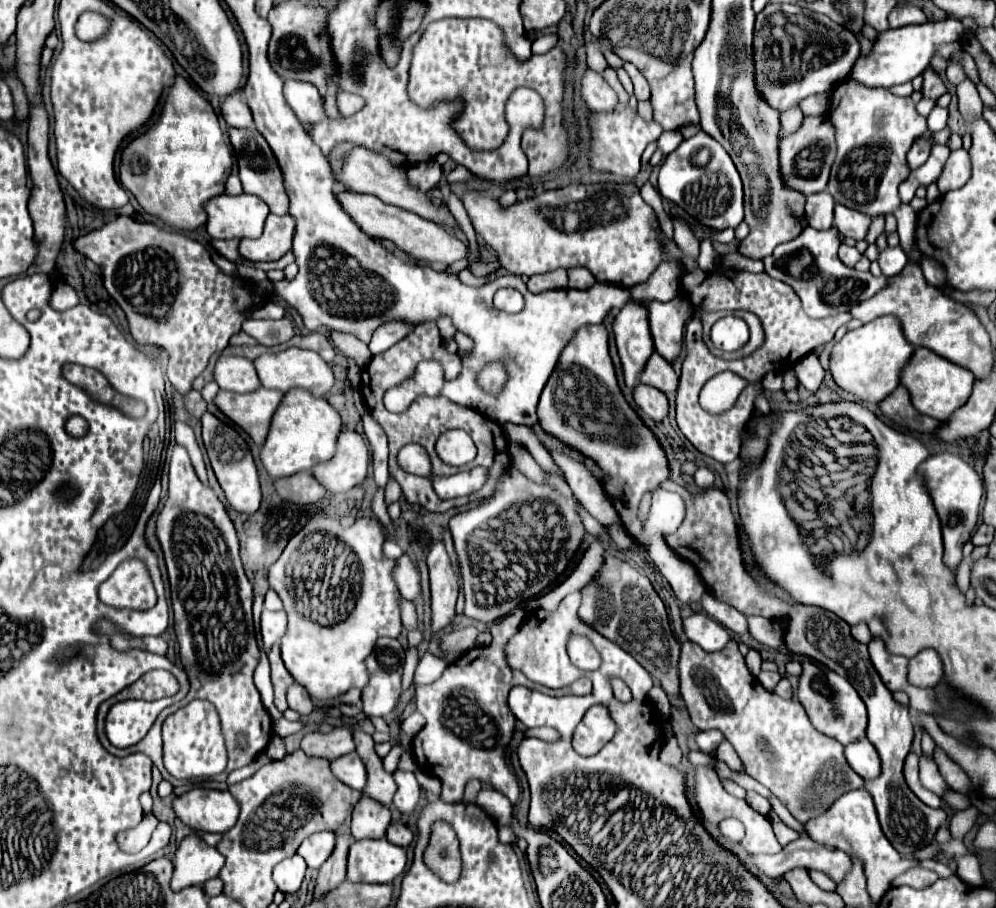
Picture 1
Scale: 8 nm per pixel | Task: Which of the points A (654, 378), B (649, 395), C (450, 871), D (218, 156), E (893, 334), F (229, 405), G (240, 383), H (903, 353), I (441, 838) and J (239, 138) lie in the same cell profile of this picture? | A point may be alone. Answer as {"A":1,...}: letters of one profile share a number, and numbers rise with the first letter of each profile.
{"A":1,"B":2,"C":3,"D":4,"E":5,"F":6,"G":7,"H":5,"I":3,"J":8}

